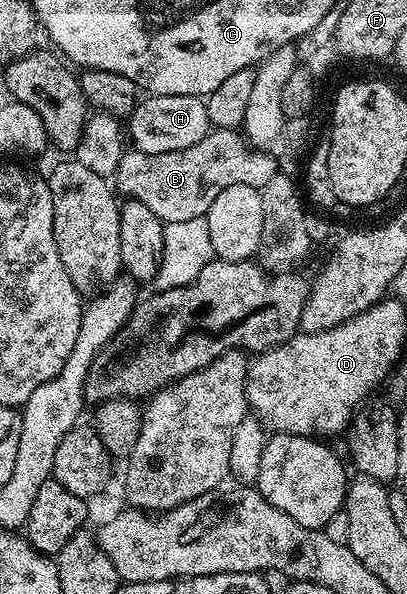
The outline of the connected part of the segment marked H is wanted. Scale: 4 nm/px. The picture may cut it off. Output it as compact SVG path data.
M150 95L139 102L138 108L129 117L128 126L129 142L131 139L134 142L131 144L146 155L188 149L188 145L196 145L196 141L212 130L206 99L201 95Z

